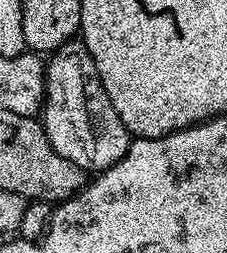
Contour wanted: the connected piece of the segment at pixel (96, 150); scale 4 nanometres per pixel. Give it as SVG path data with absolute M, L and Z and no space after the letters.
M79 40L65 43L46 63L41 121L55 152L89 174L115 166L131 143L129 132L119 114L115 114L115 106L111 106L111 98L107 98L107 90L99 82L95 62Z

